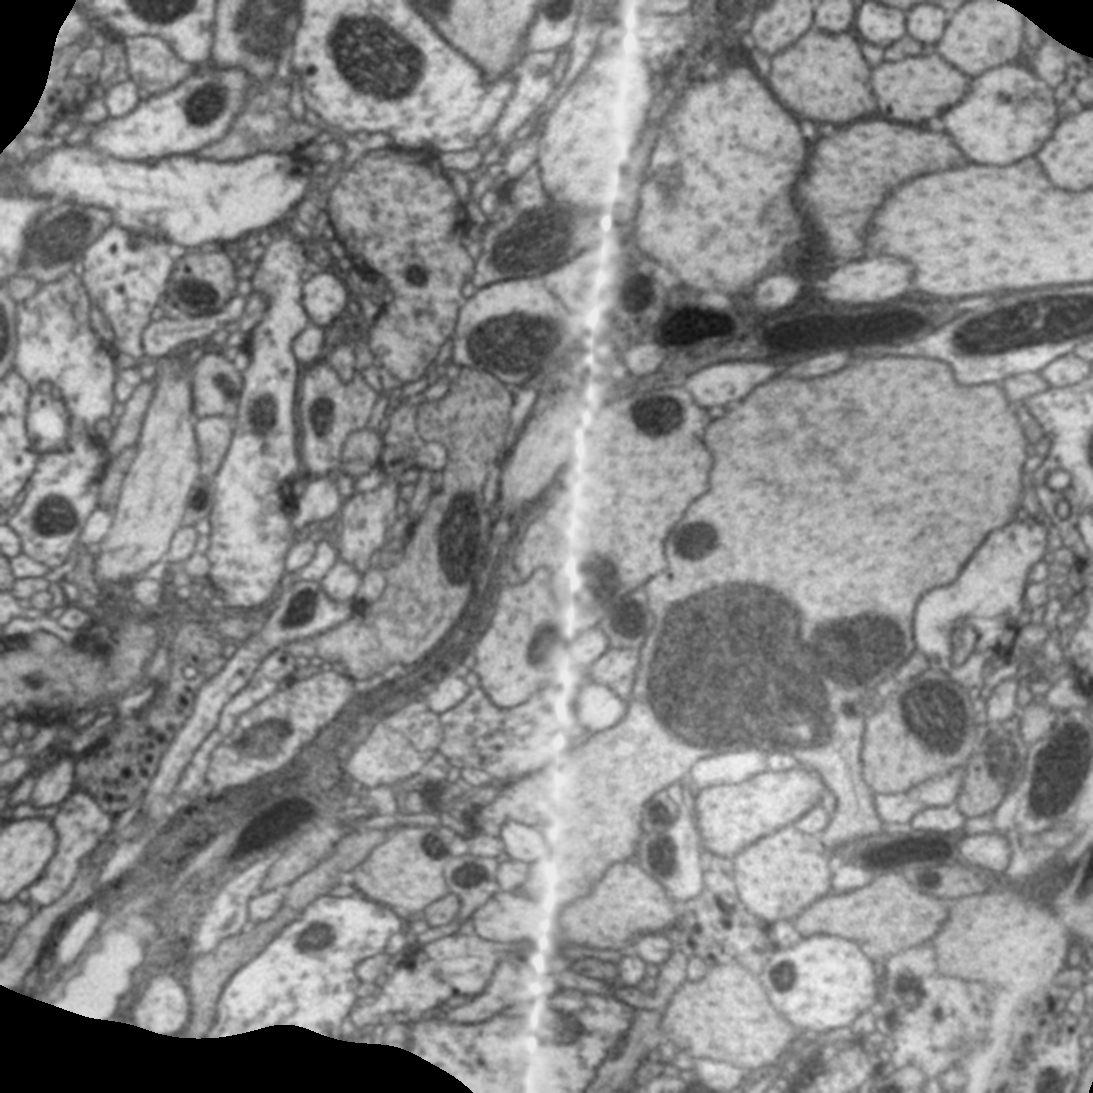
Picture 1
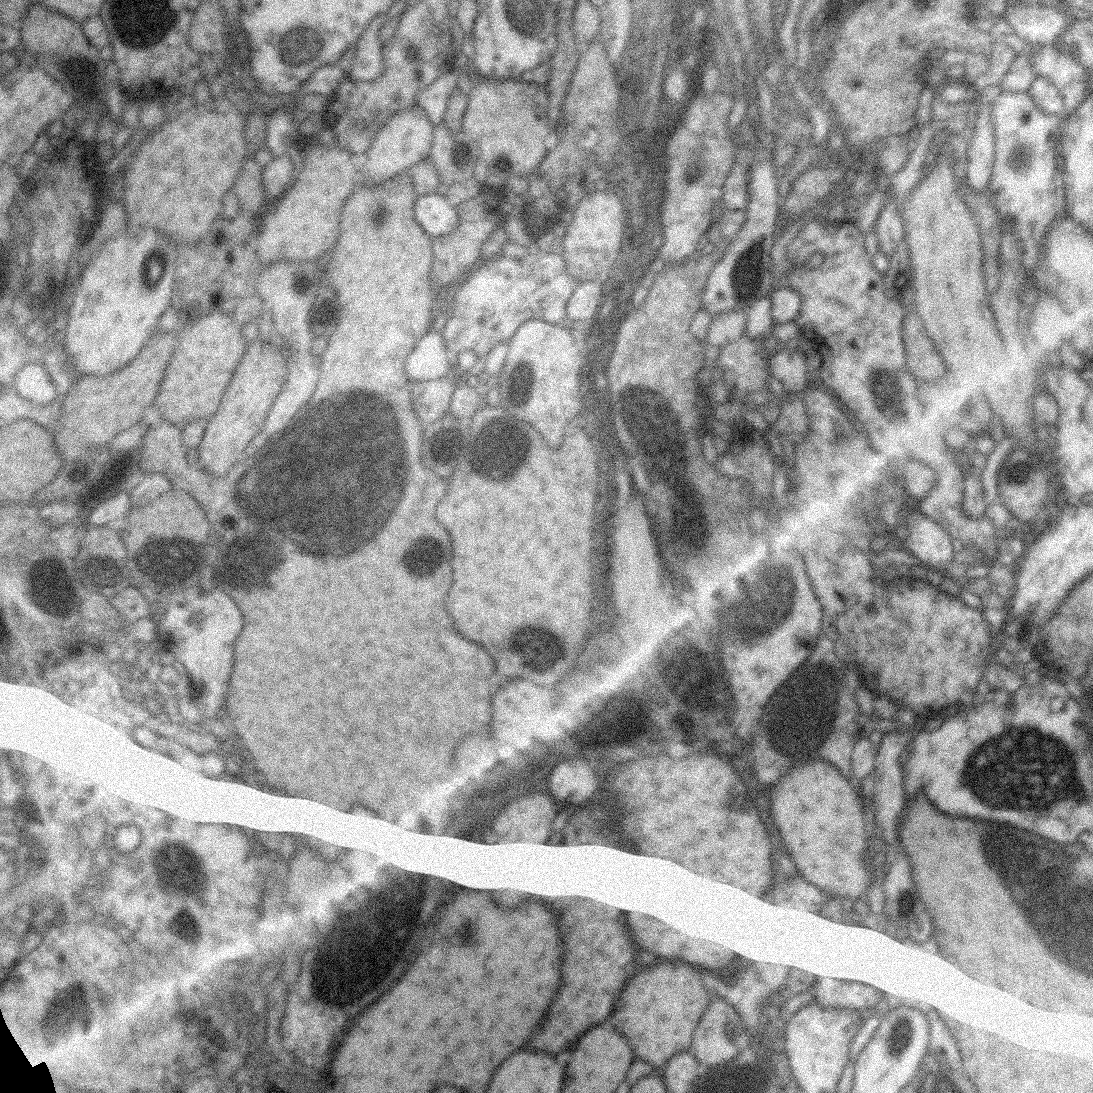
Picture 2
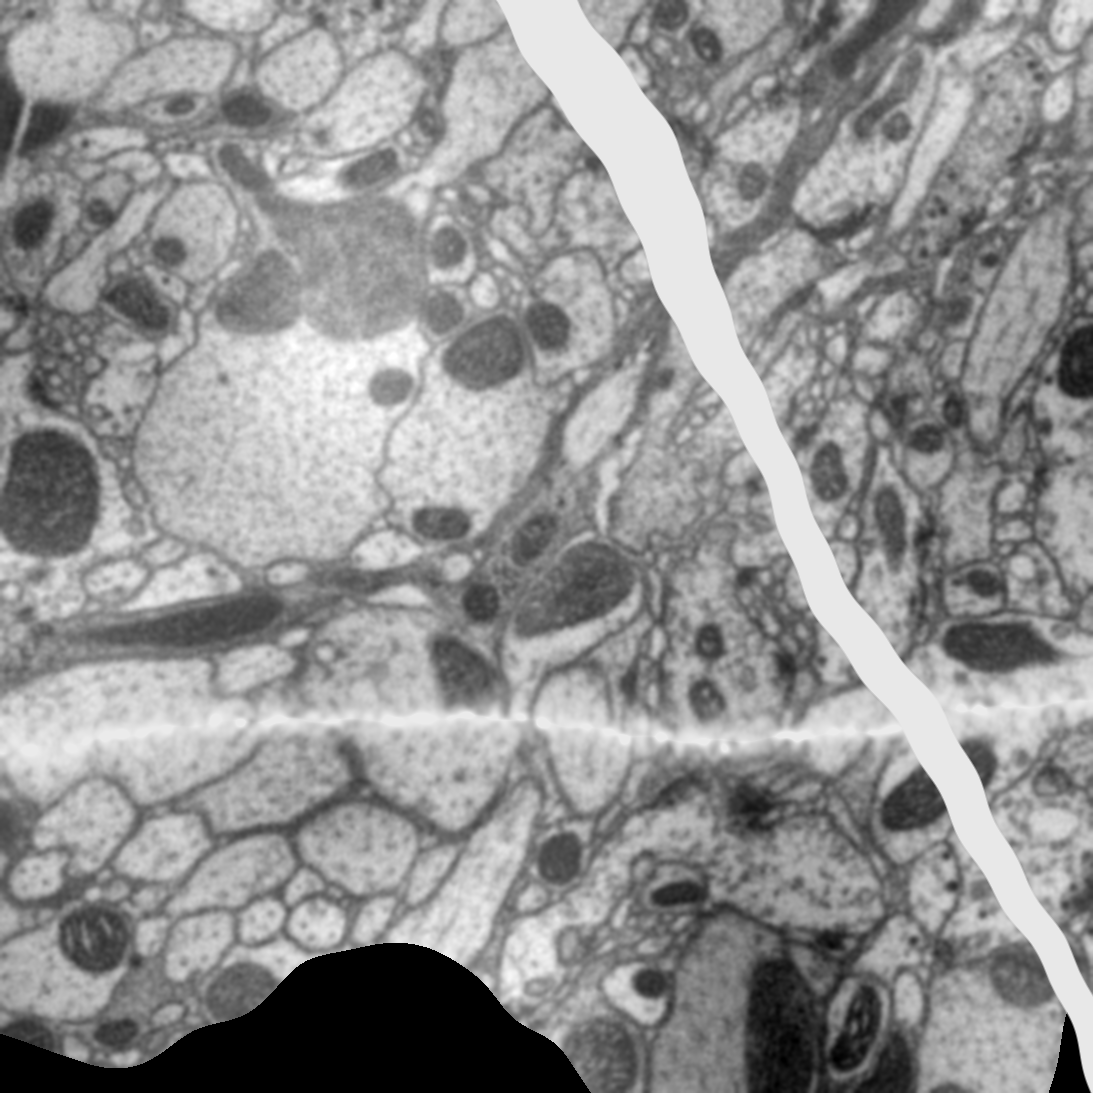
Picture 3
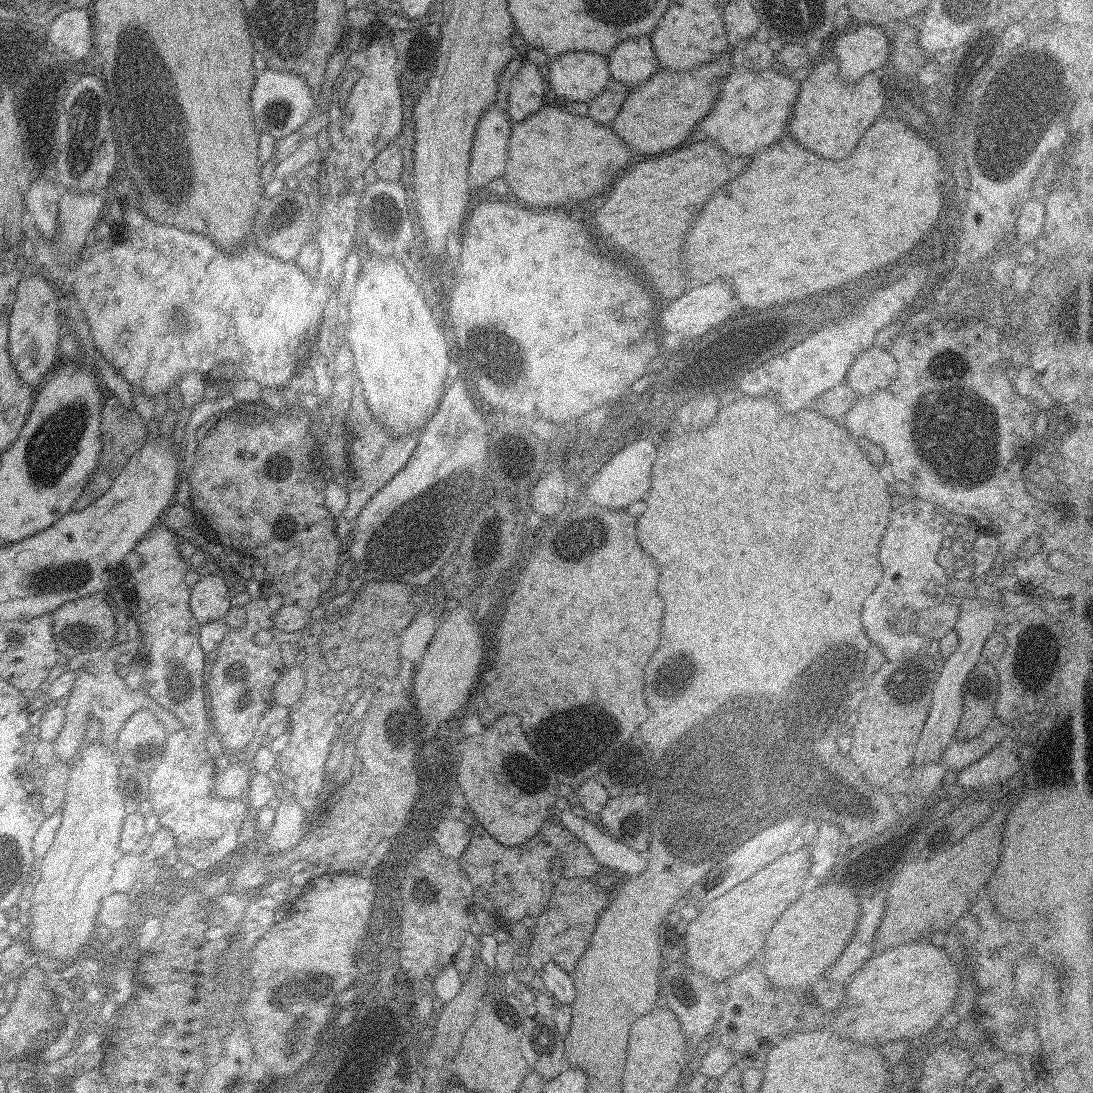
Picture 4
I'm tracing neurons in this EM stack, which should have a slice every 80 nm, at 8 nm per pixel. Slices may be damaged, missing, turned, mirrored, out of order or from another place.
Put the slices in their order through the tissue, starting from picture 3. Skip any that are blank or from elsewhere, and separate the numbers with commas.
3, 4, 1, 2

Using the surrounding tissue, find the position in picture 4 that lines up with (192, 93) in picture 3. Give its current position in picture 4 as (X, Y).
(927, 862)

